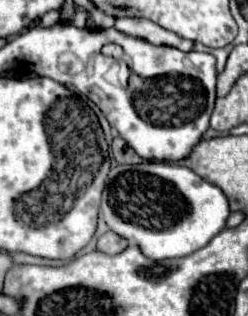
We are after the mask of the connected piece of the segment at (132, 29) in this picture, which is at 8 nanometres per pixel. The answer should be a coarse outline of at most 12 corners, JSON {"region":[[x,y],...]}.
{"region":[[142,17],[116,19],[126,35],[192,51],[194,41]]}

